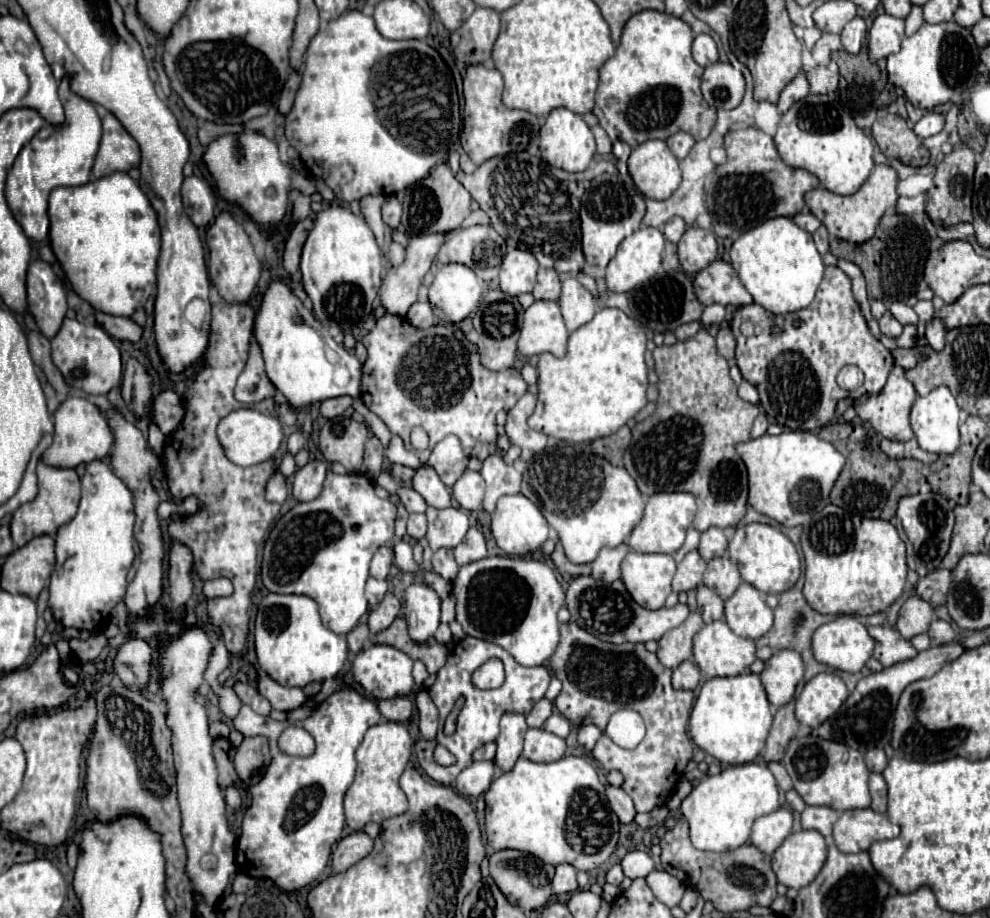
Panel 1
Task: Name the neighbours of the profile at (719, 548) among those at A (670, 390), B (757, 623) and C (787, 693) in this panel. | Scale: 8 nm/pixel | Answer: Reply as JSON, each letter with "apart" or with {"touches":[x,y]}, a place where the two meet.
{"A":{"touches":[712,526]},"B":"apart","C":"apart"}

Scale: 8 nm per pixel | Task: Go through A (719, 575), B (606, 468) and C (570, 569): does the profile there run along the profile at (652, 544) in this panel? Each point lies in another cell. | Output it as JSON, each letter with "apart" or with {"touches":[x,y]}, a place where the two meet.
{"A":"apart","B":{"touches":[641,514]},"C":"apart"}

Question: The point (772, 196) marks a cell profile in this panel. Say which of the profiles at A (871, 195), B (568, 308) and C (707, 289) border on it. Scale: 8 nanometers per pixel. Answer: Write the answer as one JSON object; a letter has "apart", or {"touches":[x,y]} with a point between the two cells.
{"A":{"touches":[806,193]},"B":"apart","C":"apart"}

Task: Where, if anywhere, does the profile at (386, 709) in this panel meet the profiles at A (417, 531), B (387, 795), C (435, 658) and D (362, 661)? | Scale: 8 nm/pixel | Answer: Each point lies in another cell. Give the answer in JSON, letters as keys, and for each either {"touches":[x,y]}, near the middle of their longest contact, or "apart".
{"A":"apart","B":{"touches":[394,721]},"C":"apart","D":{"touches":[388,698]}}

